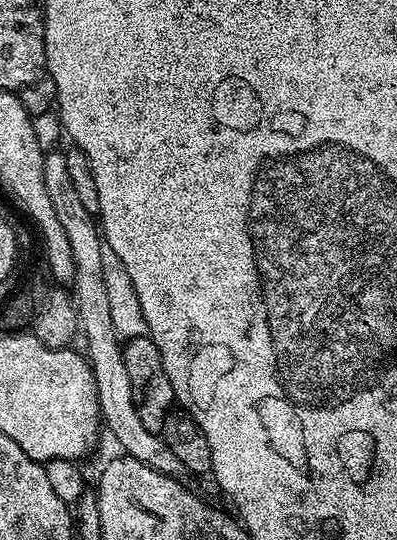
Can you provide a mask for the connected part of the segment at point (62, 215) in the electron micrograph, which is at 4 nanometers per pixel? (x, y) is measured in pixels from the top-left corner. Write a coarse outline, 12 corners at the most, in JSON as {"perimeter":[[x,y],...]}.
{"perimeter":[[43,157],[45,190],[73,254],[73,299],[99,415],[126,455],[188,470],[133,402],[105,291],[105,241],[69,175]]}

